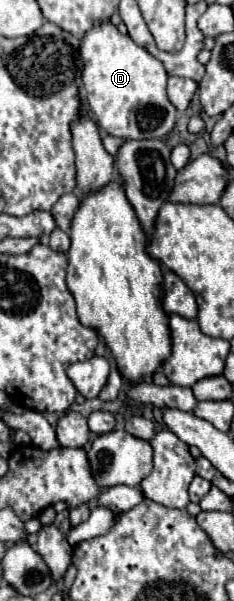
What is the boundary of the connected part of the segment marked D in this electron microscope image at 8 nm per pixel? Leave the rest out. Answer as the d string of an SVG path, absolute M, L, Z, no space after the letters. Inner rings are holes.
M97 22L81 40L83 88L99 128L111 136L143 140L163 138L173 130L177 110L167 98L167 72L145 48L121 34L111 22Z

